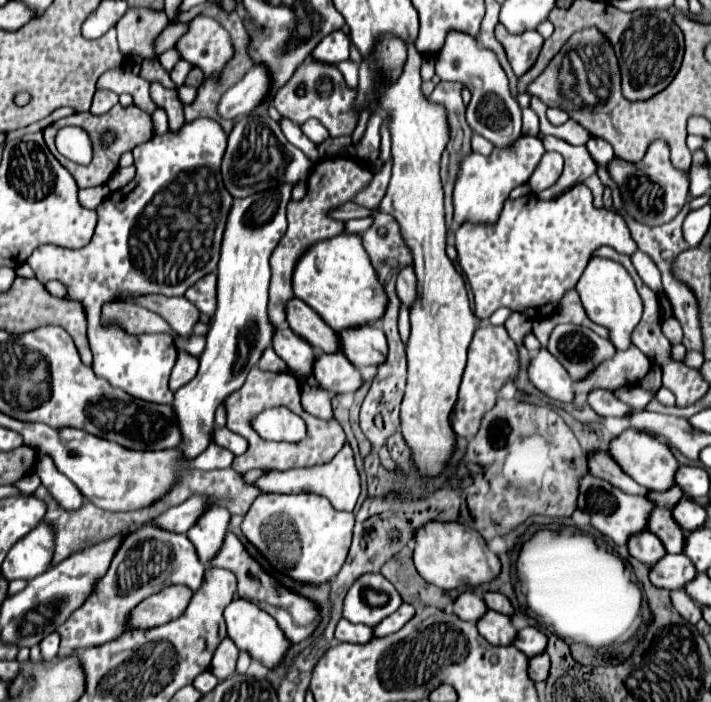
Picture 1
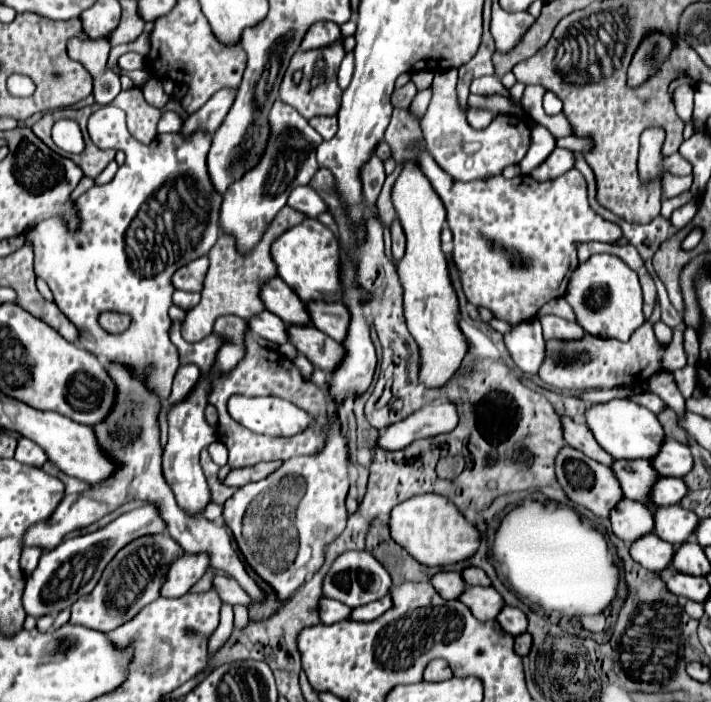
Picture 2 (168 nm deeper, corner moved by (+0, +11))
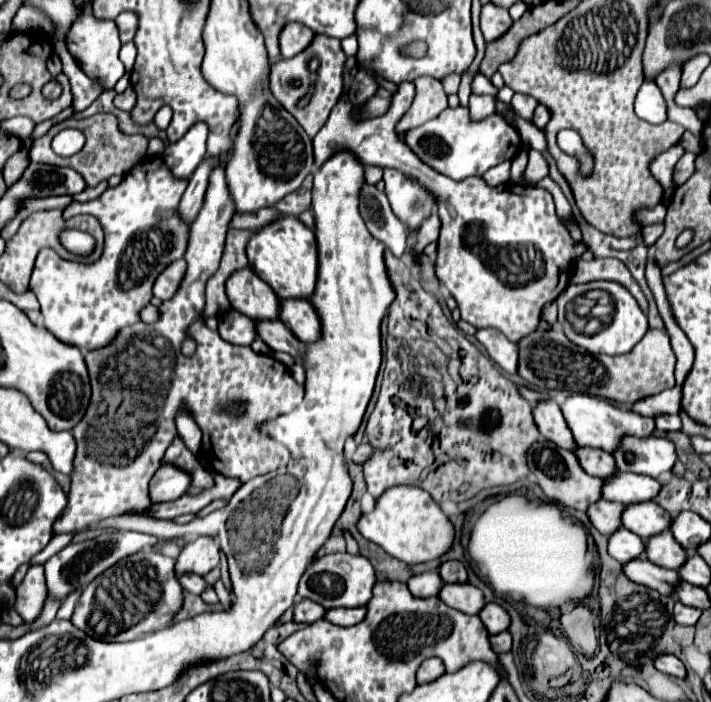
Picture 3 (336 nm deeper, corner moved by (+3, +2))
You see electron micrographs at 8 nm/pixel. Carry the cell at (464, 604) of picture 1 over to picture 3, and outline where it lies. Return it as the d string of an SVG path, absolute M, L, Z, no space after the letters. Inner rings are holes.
M433 570L433 572L421 572L421 574L415 574L411 578L411 582L407 582L411 594L415 596L437 596L441 586L443 586L443 580L439 578L439 574Z

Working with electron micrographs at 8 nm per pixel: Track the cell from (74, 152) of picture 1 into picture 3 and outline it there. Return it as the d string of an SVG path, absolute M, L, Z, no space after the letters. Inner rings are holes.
M67 128L67 130L61 130L55 138L53 138L53 150L59 154L59 156L73 156L77 154L85 144L85 136L81 130L73 130L73 128Z

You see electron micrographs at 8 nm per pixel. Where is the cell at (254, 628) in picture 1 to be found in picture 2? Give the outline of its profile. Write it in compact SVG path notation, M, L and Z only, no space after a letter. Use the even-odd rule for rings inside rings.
M216 575L214 581L212 581L214 589L218 591L220 599L228 605L242 605L242 607L250 607L252 605L252 597L232 579L232 577L222 577L222 575Z

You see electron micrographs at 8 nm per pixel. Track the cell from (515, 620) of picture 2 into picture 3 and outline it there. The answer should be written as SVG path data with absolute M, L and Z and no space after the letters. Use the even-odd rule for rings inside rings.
M489 602L483 606L483 610L479 612L481 622L485 624L485 628L489 630L489 634L499 634L503 630L509 628L509 614L495 602Z

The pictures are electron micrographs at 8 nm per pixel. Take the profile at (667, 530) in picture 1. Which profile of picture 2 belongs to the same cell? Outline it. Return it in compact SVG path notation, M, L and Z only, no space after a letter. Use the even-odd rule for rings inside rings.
M638 459L638 461L614 461L612 471L616 473L622 493L630 501L642 501L644 505L652 507L650 501L650 489L658 477L662 477L654 467L650 465L648 459Z

